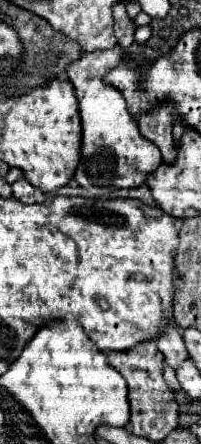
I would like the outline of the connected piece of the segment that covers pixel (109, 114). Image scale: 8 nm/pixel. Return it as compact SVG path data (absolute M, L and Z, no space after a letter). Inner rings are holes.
M114 46L104 52L82 54L66 68L66 74L76 90L80 118L82 118L80 164L74 172L74 180L82 188L92 188L92 186L134 188L144 184L148 174L154 172L162 162L158 146L154 146L150 140L146 140L140 134L138 122L128 112L122 92L104 82L104 76L114 66L120 66L120 62L126 62L126 54L118 46Z

